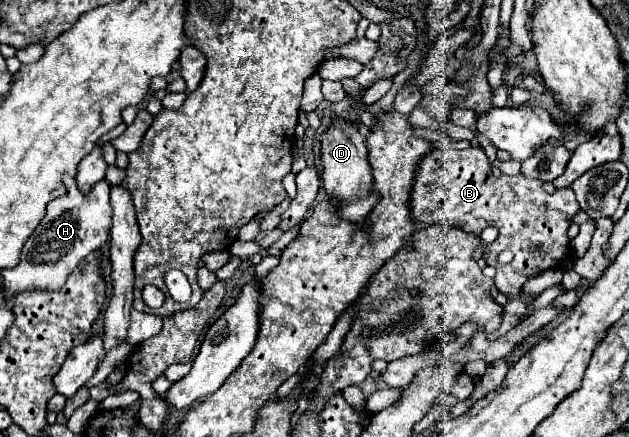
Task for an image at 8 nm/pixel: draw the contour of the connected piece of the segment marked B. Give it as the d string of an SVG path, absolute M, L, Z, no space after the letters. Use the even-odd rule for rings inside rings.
M443 146L431 150L419 164L411 192L411 212L419 222L447 222L473 234L481 234L488 226L497 228L499 236L487 246L485 260L497 270L493 278L495 288L509 298L515 298L531 276L569 264L571 248L567 228L571 218L579 212L579 204L571 188L547 194L543 182L525 178L523 174L495 178L487 156L479 146L467 150L451 150ZM501 250L511 250L515 254L511 264L501 266L497 262Z

